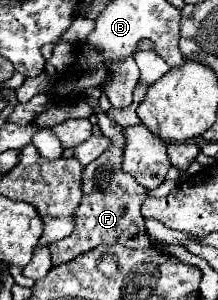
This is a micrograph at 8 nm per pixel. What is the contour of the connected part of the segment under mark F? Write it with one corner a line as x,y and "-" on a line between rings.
87,88
85,94
81,94
81,96
83,96
83,100
87,100
93,106
101,132
105,136
109,136
113,140
113,144
111,144
111,148
107,148
107,152
103,152
103,156
99,156
97,160
93,160
91,164
87,164
83,168
83,186
81,186
83,198
81,198
81,206
75,212
75,232
69,238
57,240
55,244
49,246
51,260
55,266
69,262
75,256
79,256
95,246
101,246
101,244
109,246
113,242
119,242
129,248
149,248
155,242
153,236
149,236
149,232
145,228
145,218
141,216
141,204
147,198
147,188
143,188
133,176
129,176
121,168
123,150
125,150
123,128
111,116
107,116
107,112
103,108
99,108
101,90

